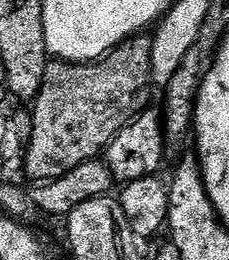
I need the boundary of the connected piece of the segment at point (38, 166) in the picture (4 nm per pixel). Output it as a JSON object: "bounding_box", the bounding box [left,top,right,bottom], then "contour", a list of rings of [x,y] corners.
{"bounding_box":[24,33,152,181],"contour":[[[146,33],[125,39],[93,63],[47,62],[44,85],[32,103],[32,139],[24,147],[30,181],[55,179],[84,161],[99,158],[116,133],[151,106],[151,73],[152,38]]]}

